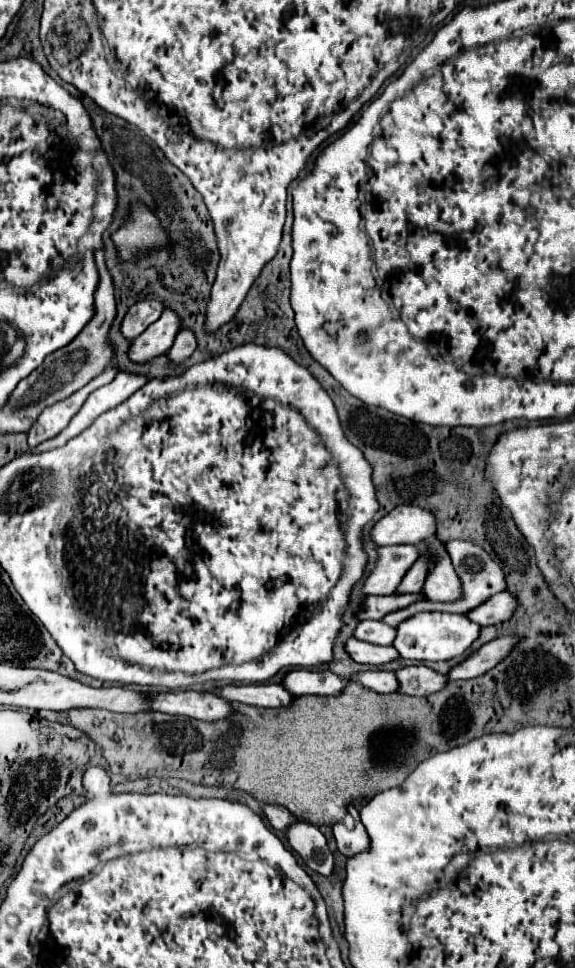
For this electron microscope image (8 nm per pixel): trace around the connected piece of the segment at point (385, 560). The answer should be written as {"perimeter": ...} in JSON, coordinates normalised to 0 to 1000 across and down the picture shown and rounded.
{"perimeter":[[[671,563],[657,567],[657,582],[650,590],[633,598],[637,615],[682,615],[696,604],[696,598],[710,592],[710,586],[727,577],[723,563]]]}

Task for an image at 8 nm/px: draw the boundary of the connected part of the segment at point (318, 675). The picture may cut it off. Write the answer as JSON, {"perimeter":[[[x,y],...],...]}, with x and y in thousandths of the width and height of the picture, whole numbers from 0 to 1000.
{"perimeter":[[[508,693],[490,706],[511,718],[591,718],[602,704],[577,693]]]}

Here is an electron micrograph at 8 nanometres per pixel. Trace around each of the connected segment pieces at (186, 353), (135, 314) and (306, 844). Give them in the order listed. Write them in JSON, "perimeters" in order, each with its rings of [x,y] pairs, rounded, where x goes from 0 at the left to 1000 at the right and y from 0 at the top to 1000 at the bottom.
{"perimeters":[[[[317,340],[310,346],[306,346],[306,352],[299,356],[299,361],[292,363],[292,369],[299,375],[317,375],[320,371],[327,371],[341,361],[341,348],[337,348],[337,342],[330,340]]],[[[254,309],[254,311],[233,313],[212,332],[212,344],[223,350],[240,348],[247,342],[254,342],[261,334],[278,330],[282,321],[285,321],[285,315],[275,313],[275,309]]],[[[522,848],[508,854],[501,854],[494,861],[497,861],[504,873],[518,879],[518,883],[532,889],[532,894],[543,900],[550,900],[563,906],[577,904],[581,885],[567,873],[563,863],[553,858],[553,854],[539,852],[532,848]]]]}

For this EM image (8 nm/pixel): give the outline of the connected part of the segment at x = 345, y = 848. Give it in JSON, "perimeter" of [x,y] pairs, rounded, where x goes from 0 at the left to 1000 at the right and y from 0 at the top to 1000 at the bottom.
{"perimeter":[[[605,834],[605,840],[616,844],[616,854],[605,856],[598,850],[584,850],[577,856],[581,856],[584,871],[588,871],[588,879],[602,885],[612,885],[612,883],[623,883],[626,879],[640,879],[643,867],[626,848],[623,838],[616,834]]]}

